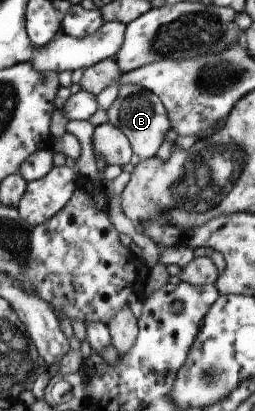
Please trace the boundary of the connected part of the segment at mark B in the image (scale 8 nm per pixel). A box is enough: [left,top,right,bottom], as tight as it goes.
[106,84,171,160]

